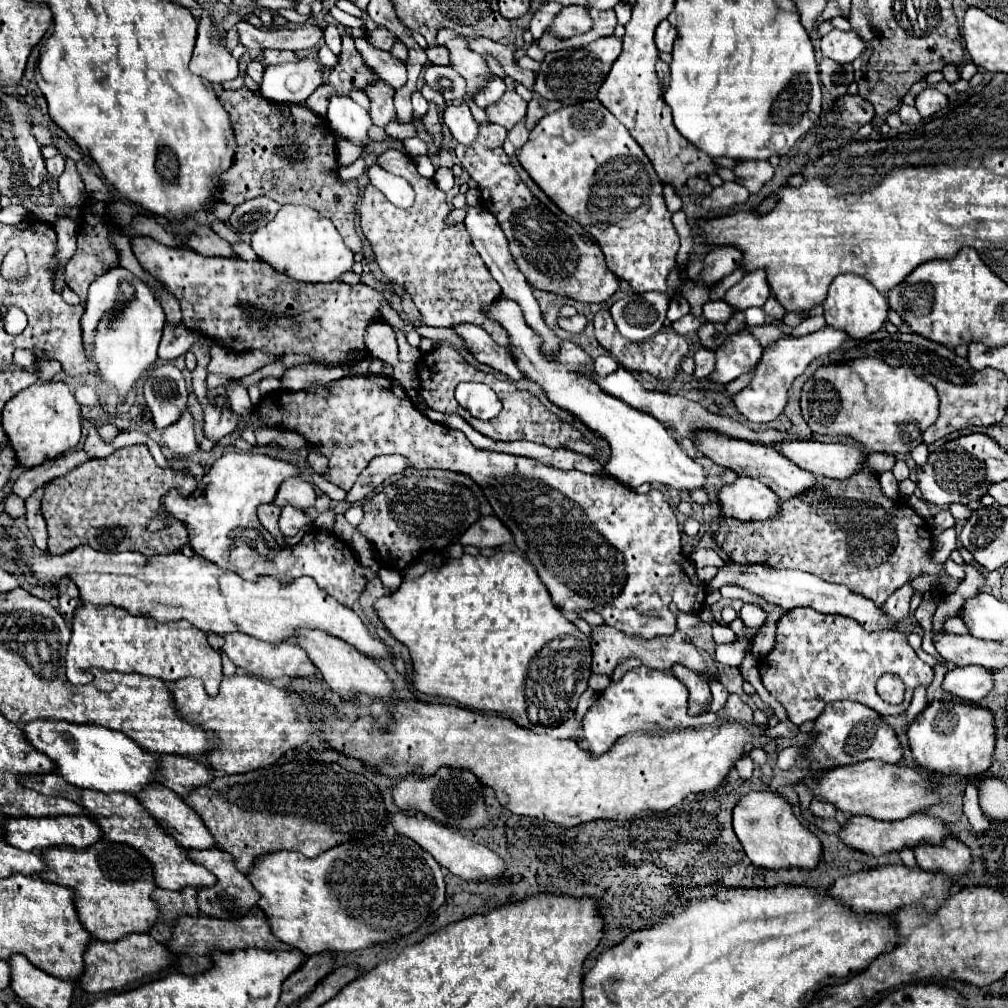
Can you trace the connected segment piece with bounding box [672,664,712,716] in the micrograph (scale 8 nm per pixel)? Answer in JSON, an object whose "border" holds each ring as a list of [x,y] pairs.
{"border":[[[674,664],[674,666],[672,666],[672,672],[676,674],[676,678],[678,678],[678,680],[688,688],[688,692],[690,692],[688,708],[690,708],[692,716],[708,712],[708,706],[710,706],[710,700],[712,700],[708,682],[706,682],[700,674],[684,668],[682,664]]]}

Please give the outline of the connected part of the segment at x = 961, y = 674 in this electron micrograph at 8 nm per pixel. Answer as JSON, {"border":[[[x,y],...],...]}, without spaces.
{"border":[[[962,666],[954,668],[946,674],[942,690],[946,694],[978,702],[988,696],[988,692],[994,688],[994,678],[992,672],[980,666]]]}

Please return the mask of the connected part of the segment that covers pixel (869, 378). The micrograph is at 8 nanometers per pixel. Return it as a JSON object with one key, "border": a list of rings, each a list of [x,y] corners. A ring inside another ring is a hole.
{"border":[[[854,358],[844,364],[820,366],[814,376],[810,376],[802,388],[802,416],[806,424],[816,434],[840,434],[850,436],[860,442],[868,452],[886,452],[886,454],[908,454],[918,444],[922,444],[922,434],[938,418],[938,394],[926,380],[916,374],[906,372],[904,368],[888,368],[882,360],[876,358]]]}

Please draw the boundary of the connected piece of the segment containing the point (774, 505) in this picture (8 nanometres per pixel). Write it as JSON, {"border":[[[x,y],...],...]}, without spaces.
{"border":[[[736,478],[718,492],[718,506],[724,516],[738,520],[772,518],[778,510],[778,496],[764,484],[752,478]]]}

